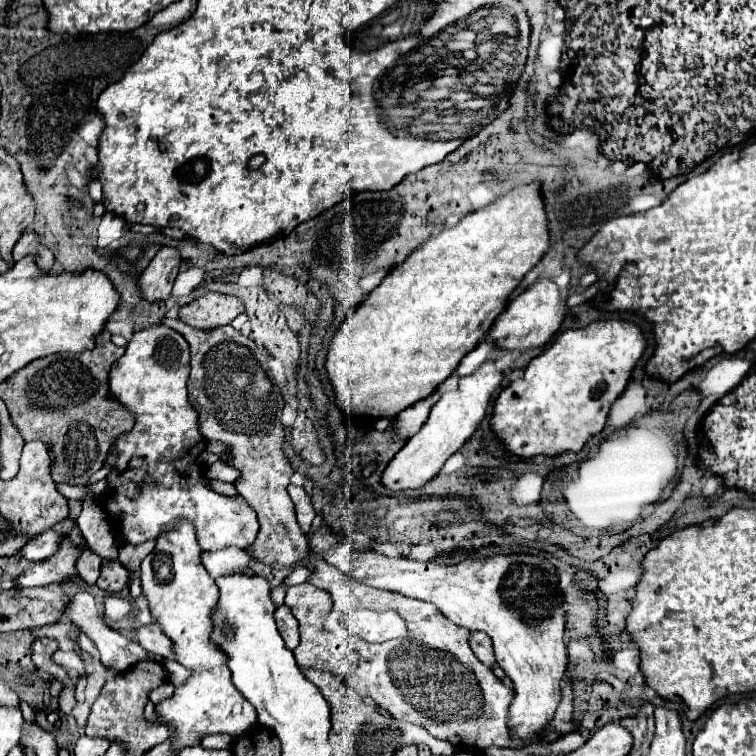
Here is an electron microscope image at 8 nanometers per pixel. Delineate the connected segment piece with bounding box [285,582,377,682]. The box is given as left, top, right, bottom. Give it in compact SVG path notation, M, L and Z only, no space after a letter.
M309 582L291 586L291 588L287 590L285 604L291 606L291 612L293 612L293 616L295 616L297 622L299 622L301 644L293 650L297 664L299 664L299 666L305 666L305 668L311 666L311 668L329 670L329 672L341 676L345 682L349 682L349 678L353 676L353 672L355 672L358 666L359 652L357 652L357 650L361 650L361 644L377 644L377 642L367 642L367 640L363 640L359 634L355 634L355 632L345 624L345 618L347 618L349 614L357 612L357 610L351 610L351 612L347 612L345 616L341 616L341 620L327 624L327 616L331 614L331 596L329 596L325 590L319 590L317 586L311 586Z

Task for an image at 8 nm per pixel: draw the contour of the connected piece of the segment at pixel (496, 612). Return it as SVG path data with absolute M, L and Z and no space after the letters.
M349 542L337 544L325 554L325 562L349 574L351 578L359 578L361 582L375 588L389 588L395 592L403 592L405 596L425 600L435 604L451 622L465 626L467 630L481 630L491 636L495 646L497 664L511 678L515 688L515 700L509 708L509 726L511 734L517 738L531 740L541 728L553 718L555 708L561 700L559 688L567 668L567 650L565 650L565 600L559 592L559 578L555 566L535 554L499 554L479 560L463 560L459 564L437 564L437 562L413 562L407 558L389 558L377 552L355 552Z

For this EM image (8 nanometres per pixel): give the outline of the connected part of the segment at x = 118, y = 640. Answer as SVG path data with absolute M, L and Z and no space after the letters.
M75 586L75 594L69 598L69 602L67 602L67 606L65 606L65 614L67 614L67 618L69 618L71 622L75 622L75 624L93 640L93 644L95 644L95 646L99 648L99 652L101 652L101 662L103 662L105 666L113 668L115 672L119 672L119 670L123 670L123 668L129 668L129 666L133 666L135 662L147 658L149 652L145 652L145 650L139 646L139 642L129 640L127 636L121 636L111 624L107 624L105 620L101 620L99 608L97 608L97 602L95 602L95 596L93 596L89 590Z

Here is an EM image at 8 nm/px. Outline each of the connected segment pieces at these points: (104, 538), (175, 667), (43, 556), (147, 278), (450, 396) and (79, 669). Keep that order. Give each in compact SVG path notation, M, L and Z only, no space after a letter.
M83 502L83 512L77 524L95 554L99 554L101 558L117 558L119 550L115 546L115 534L111 534L111 522L107 522L107 512L97 502Z
M172 656L171 658L166 658L163 660L162 664L165 666L165 670L167 670L168 679L175 687L179 687L183 682L190 678L192 673L173 659Z
M47 530L29 542L21 550L21 556L25 556L27 560L35 560L35 562L47 560L51 554L55 554L55 550L59 550L59 542L63 542L63 538L65 538L65 534L55 532L55 530Z
M171 246L161 248L139 278L139 288L143 296L151 302L169 298L173 282L179 274L179 266L181 266L179 250Z
M487 360L473 374L461 376L457 390L441 394L441 398L431 408L429 420L395 454L395 458L385 468L381 482L391 490L405 490L405 488L419 488L427 484L431 478L435 478L443 468L443 464L447 462L447 458L453 456L479 428L483 418L487 416L491 394L501 384L501 380L503 380L503 372L497 370L495 360Z
M77 646L77 648L73 648L71 652L55 650L55 652L51 654L51 660L53 660L55 664L63 666L65 670L75 672L79 678L87 674L87 670L85 670L85 662L83 662L83 650L81 650L79 646Z

